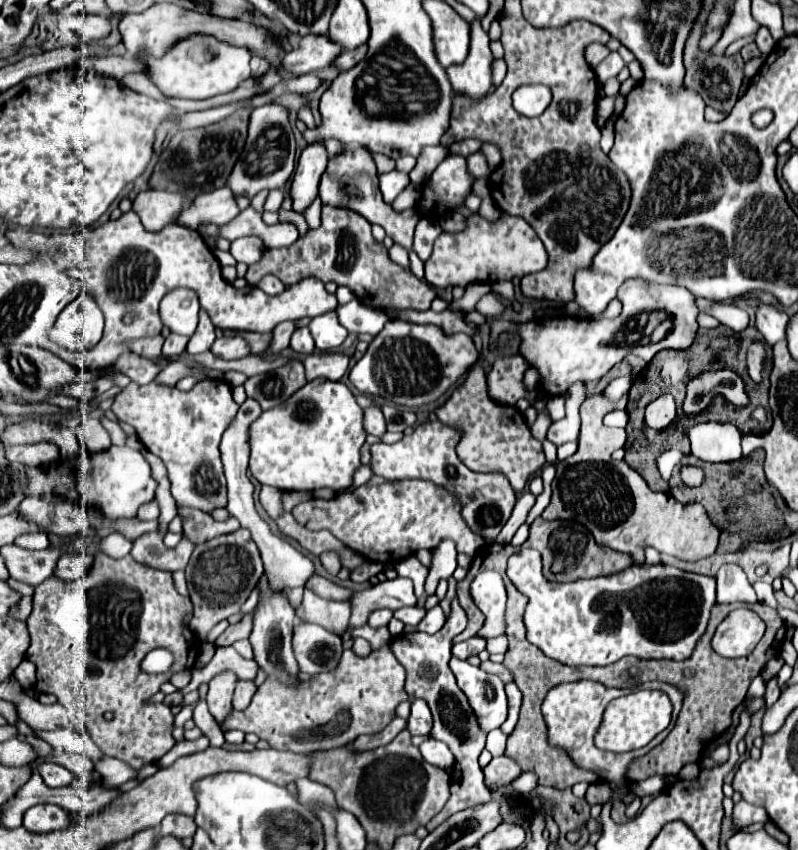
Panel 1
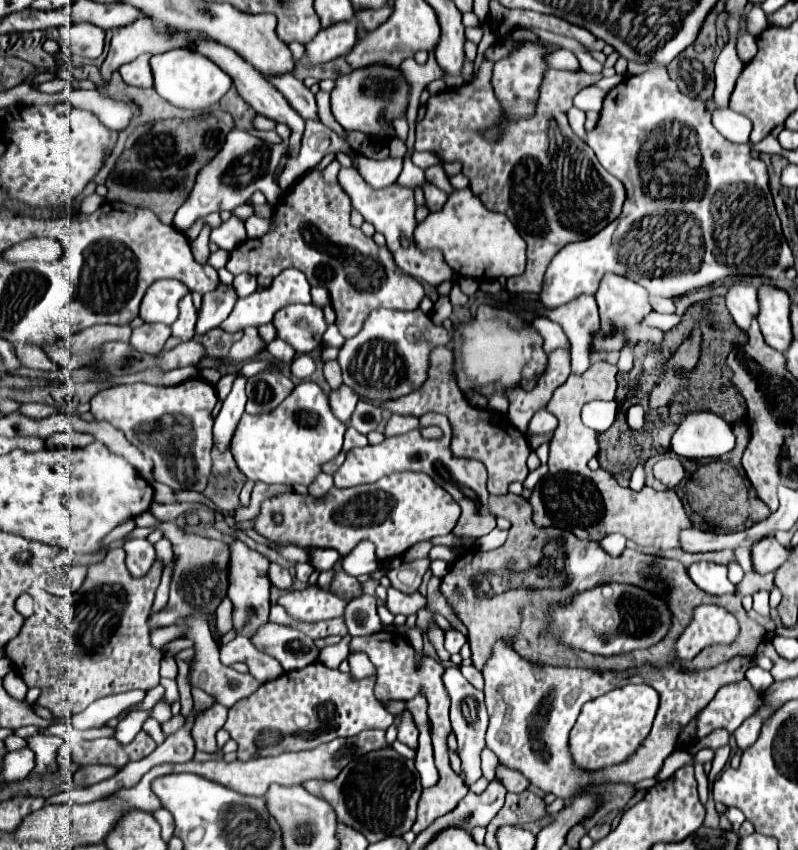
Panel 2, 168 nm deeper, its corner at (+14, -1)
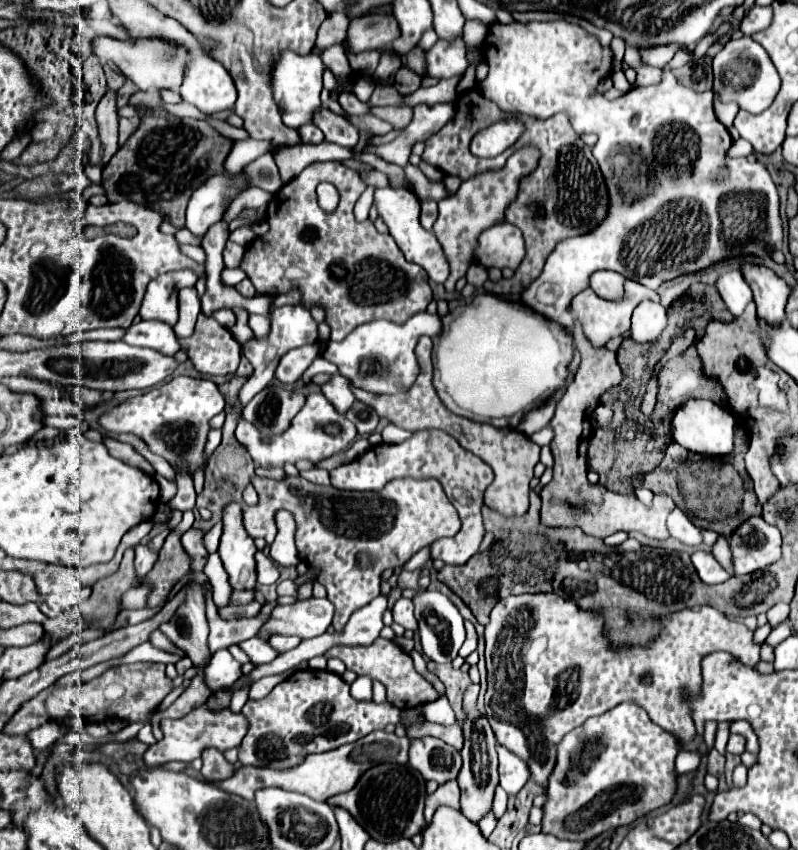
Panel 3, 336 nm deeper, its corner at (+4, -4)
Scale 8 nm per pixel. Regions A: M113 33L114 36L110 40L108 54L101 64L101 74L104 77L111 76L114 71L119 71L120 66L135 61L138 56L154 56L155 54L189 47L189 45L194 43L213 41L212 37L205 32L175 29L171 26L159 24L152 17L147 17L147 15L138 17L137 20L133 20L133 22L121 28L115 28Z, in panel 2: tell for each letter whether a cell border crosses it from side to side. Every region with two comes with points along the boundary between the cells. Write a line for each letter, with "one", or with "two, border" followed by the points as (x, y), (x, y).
A: one

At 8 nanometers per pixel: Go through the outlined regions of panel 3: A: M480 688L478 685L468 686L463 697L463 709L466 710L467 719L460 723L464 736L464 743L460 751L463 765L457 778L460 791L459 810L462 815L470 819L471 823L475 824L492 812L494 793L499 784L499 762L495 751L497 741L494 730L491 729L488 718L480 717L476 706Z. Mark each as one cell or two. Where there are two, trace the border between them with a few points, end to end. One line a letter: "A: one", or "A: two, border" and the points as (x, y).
A: one

